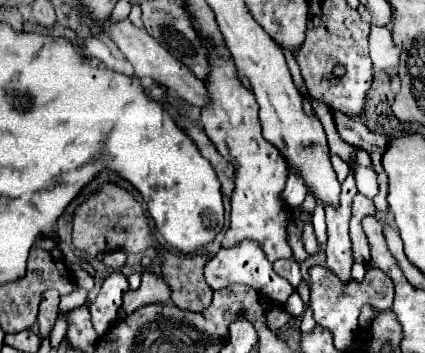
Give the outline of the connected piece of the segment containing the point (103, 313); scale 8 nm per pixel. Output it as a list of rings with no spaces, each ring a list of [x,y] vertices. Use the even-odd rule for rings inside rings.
[[[112,271],[96,297],[96,301],[90,305],[92,313],[92,325],[98,335],[104,335],[104,331],[118,319],[118,309],[122,305],[122,297],[128,291],[128,279],[122,271]]]

